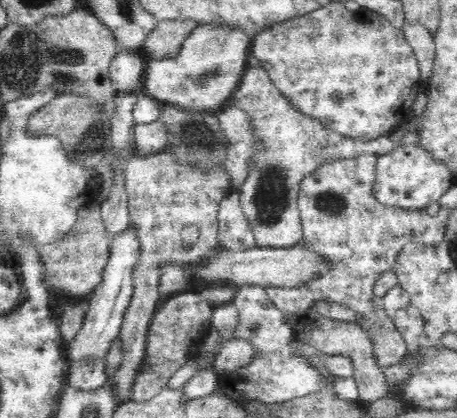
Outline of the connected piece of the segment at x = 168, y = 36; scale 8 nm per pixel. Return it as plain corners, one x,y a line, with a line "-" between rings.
166,19
160,21
157,26
148,34
142,49
152,59
174,59
186,37
190,35
199,23
193,19

